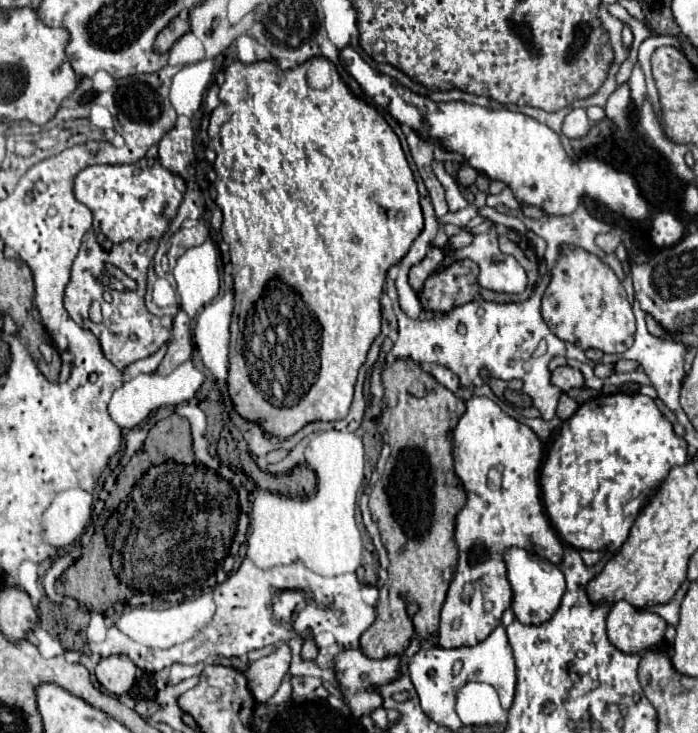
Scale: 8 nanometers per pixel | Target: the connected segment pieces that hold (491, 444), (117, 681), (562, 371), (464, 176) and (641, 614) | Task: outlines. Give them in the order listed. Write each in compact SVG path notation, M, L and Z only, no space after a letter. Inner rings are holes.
M471 396L467 400L467 410L453 430L455 472L465 486L467 502L455 518L459 562L441 608L437 632L437 644L441 648L475 646L501 624L503 612L513 604L513 590L507 580L505 564L505 552L509 548L517 546L553 564L561 564L563 542L553 530L541 502L539 470L543 458L545 446L529 426L505 414L501 406L487 396ZM497 464L503 466L503 484L501 490L491 490L485 480L487 472ZM483 584L489 586L485 596L481 592ZM483 598L493 602L489 614L483 612Z
M127 656L103 658L95 668L97 682L105 690L113 692L115 696L127 694L131 690L135 682L135 674L137 674L137 666Z
M559 366L551 372L551 384L559 386L563 392L567 392L571 388L581 388L583 386L583 374L571 366Z
M461 164L461 168L459 168L459 172L457 172L457 180L459 180L459 184L463 184L463 186L469 186L469 184L473 184L475 182L475 178L477 178L477 172L469 166L469 164Z
M625 600L611 606L607 614L609 642L621 652L645 652L665 642L665 620L655 612L637 608Z

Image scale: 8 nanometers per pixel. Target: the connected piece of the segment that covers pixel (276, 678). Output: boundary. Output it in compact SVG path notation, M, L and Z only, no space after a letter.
M281 646L269 656L249 664L249 668L243 674L247 678L249 690L255 696L255 700L263 704L267 702L267 698L275 694L283 676L289 672L289 662L291 662L289 646Z

